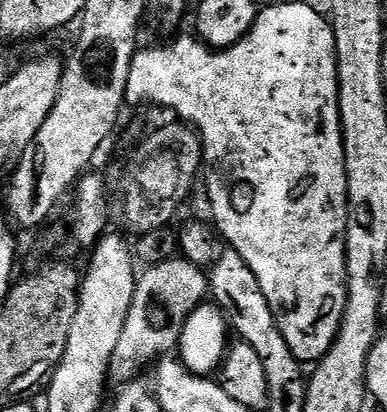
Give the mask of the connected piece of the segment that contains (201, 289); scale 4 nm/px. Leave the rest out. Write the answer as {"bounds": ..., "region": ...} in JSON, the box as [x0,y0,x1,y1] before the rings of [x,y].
{"bounds":[110,258,208,385],"region":[[[173,258],[159,264],[149,265],[146,273],[139,275],[134,282],[132,306],[128,310],[128,318],[124,322],[124,330],[120,330],[120,342],[116,342],[116,350],[112,354],[110,363],[110,380],[125,385],[135,379],[136,374],[145,364],[153,365],[159,358],[173,353],[181,342],[181,332],[184,330],[185,320],[197,307],[200,307],[208,296],[208,276],[203,269],[197,268],[185,258]]]}

